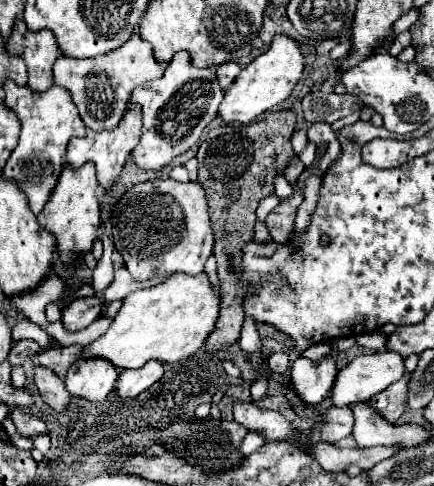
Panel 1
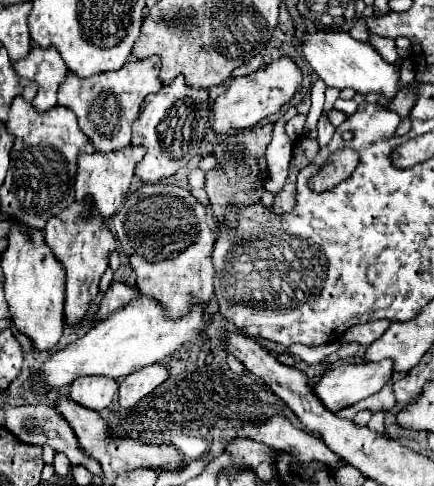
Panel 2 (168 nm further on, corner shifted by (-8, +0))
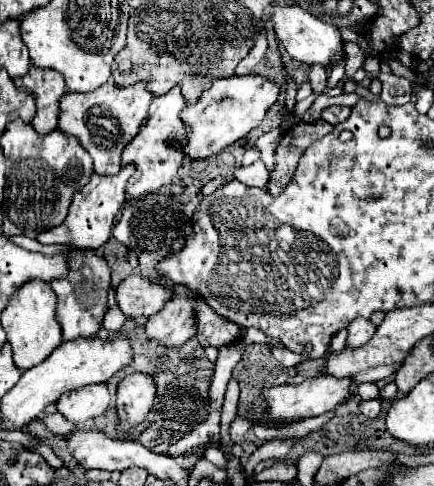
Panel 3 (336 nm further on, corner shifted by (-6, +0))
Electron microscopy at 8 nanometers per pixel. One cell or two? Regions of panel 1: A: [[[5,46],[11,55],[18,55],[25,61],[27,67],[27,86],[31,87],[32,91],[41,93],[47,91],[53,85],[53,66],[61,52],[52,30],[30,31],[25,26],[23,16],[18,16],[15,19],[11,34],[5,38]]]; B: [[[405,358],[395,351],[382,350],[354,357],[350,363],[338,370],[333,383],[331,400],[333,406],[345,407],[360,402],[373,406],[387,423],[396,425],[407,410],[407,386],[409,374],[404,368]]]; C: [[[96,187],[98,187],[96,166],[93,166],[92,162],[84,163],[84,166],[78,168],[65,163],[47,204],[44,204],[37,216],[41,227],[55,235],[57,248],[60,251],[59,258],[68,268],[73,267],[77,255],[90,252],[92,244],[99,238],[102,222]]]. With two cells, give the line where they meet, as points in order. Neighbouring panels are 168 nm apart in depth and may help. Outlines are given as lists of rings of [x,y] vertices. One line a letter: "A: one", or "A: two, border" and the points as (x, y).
A: one
B: two, border (406, 374), (404, 373), (367, 402)
C: one

